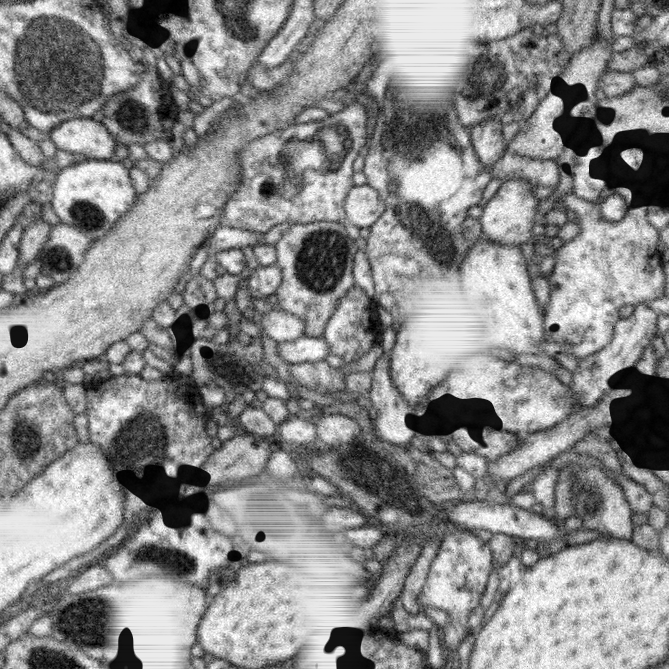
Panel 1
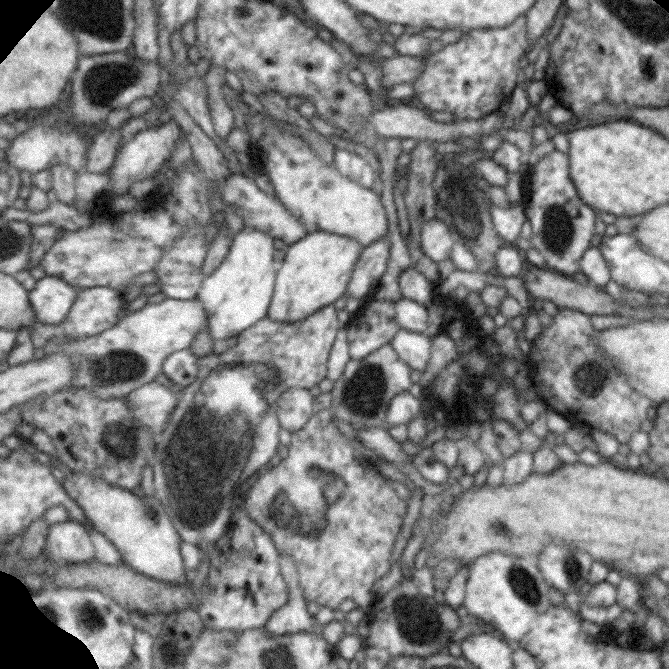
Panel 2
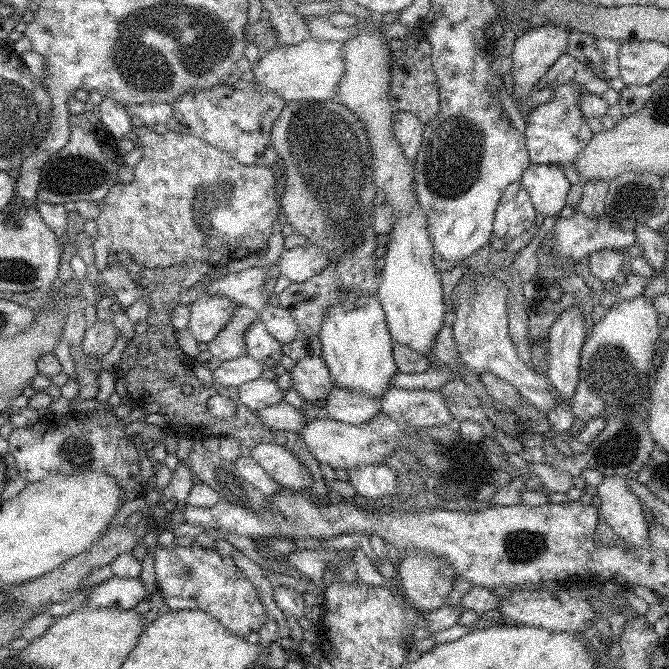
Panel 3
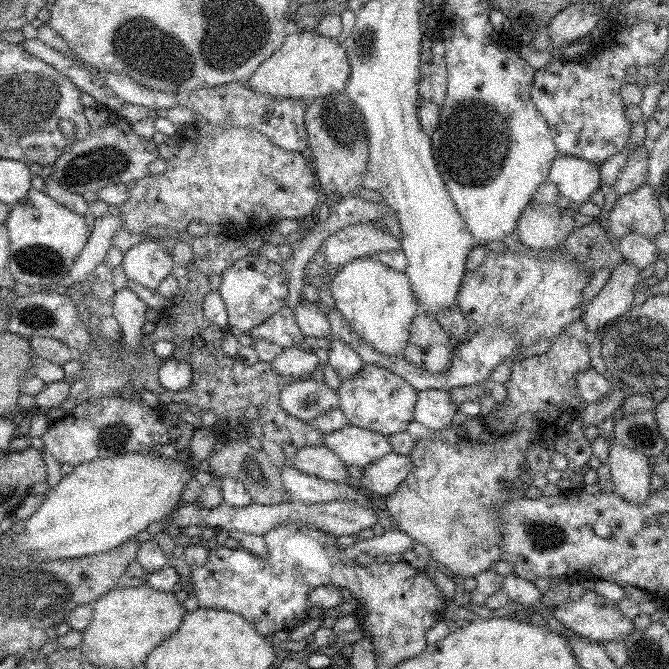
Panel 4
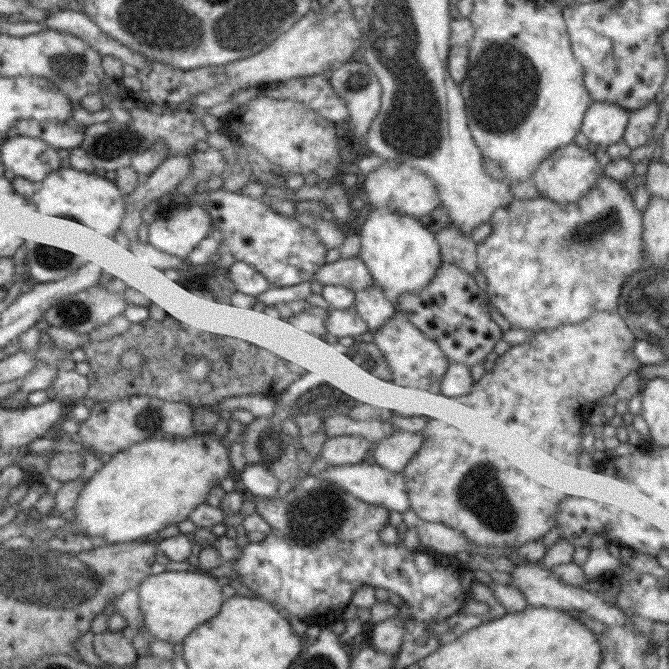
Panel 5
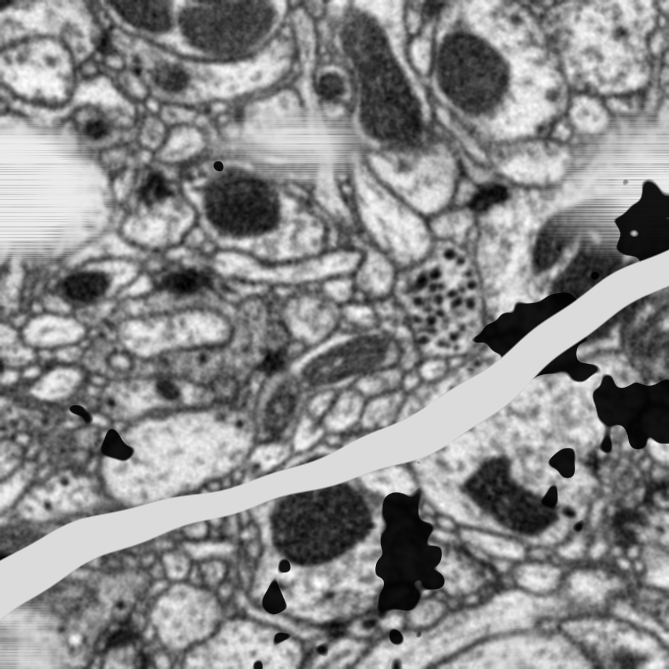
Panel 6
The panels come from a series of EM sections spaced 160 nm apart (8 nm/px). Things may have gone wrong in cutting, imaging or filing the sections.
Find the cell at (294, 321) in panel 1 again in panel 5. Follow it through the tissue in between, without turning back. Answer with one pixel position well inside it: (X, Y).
(341, 322)

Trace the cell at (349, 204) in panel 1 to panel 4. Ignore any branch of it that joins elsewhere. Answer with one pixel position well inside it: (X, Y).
(347, 243)

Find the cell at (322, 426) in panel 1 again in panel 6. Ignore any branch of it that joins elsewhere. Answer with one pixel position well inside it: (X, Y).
(345, 413)

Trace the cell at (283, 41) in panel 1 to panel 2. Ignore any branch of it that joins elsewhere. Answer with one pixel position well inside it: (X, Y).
(292, 617)

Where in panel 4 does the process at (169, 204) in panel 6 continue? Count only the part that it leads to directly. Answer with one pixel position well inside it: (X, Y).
(147, 263)

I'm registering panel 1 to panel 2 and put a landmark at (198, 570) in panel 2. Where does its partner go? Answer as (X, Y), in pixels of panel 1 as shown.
(366, 43)

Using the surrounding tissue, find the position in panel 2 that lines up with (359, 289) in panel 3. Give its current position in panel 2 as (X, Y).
(264, 347)

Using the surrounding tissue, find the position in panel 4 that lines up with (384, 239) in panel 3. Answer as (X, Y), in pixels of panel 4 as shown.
(410, 231)

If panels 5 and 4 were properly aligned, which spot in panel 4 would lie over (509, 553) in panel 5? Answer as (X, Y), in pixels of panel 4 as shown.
(479, 568)

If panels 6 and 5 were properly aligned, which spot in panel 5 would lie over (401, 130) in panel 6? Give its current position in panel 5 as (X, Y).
(420, 131)

